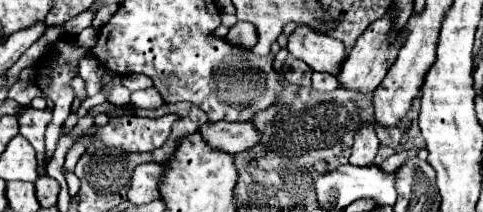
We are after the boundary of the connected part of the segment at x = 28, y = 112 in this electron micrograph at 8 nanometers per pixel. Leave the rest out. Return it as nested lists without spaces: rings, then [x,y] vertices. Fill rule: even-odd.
[[[30,105],[22,107],[22,111],[16,115],[18,125],[20,125],[20,135],[24,135],[32,147],[36,149],[38,163],[44,163],[44,131],[52,119],[52,109],[46,107],[44,111],[38,111]]]

